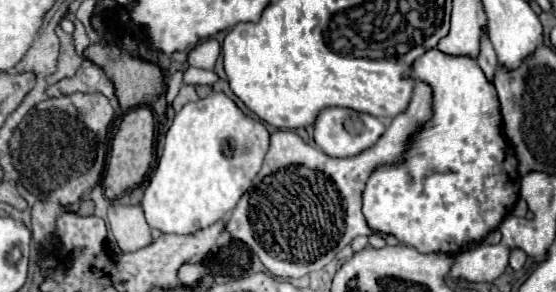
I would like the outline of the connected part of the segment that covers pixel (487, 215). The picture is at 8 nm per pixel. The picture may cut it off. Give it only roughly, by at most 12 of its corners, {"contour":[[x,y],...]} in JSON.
{"contour":[[437,48],[433,118],[367,180],[371,230],[457,256],[519,198],[493,84]]}

